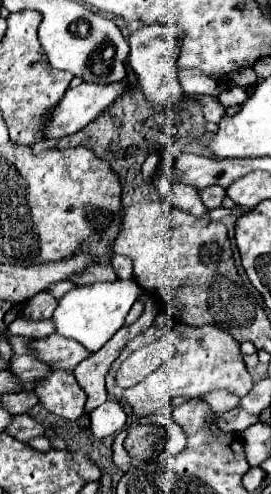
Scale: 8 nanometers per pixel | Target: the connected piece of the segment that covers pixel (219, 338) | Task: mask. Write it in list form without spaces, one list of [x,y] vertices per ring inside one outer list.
[[[211,325],[181,328],[181,340],[179,340],[179,354],[177,356],[167,360],[163,366],[159,366],[153,374],[149,374],[139,384],[131,386],[131,388],[119,388],[115,382],[115,374],[121,366],[121,362],[131,352],[135,352],[135,348],[147,346],[149,342],[145,342],[145,340],[147,340],[145,334],[131,340],[125,346],[125,350],[121,352],[121,356],[111,364],[111,370],[107,374],[107,392],[113,396],[123,396],[137,416],[153,414],[155,410],[163,408],[175,396],[185,396],[187,400],[191,400],[191,398],[201,400],[205,394],[209,394],[213,390],[227,390],[231,394],[243,398],[253,388],[253,378],[251,378],[251,374],[243,362],[243,354],[239,350],[239,344],[233,340],[233,336],[229,332],[223,332],[221,328]]]

